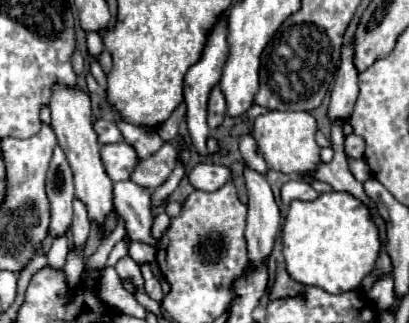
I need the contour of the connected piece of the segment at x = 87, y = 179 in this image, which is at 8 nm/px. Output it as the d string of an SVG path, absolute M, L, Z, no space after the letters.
M53 84L53 98L49 100L49 110L51 110L51 128L55 130L59 146L63 148L75 176L75 196L85 204L91 224L95 224L97 232L101 234L101 226L105 226L109 210L115 210L115 202L113 202L113 182L103 168L99 154L101 146L97 142L97 134L91 124L89 94L83 92L79 86L71 88Z

